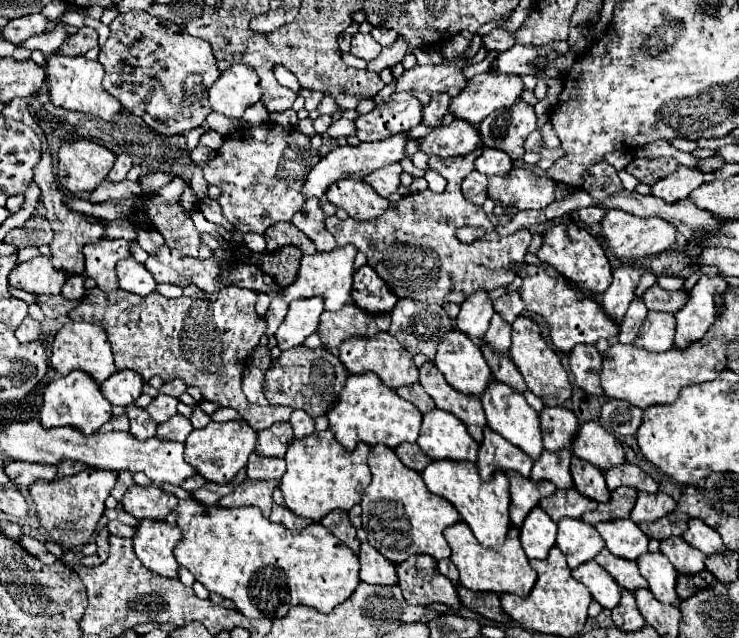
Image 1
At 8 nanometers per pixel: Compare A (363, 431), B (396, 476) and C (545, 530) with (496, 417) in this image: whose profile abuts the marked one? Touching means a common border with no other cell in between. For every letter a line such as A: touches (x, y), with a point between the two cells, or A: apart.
A: apart
B: apart
C: apart

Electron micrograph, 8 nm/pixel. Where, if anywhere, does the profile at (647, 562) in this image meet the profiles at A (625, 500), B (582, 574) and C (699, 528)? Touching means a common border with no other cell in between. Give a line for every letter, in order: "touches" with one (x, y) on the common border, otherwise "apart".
A: apart
B: apart
C: apart

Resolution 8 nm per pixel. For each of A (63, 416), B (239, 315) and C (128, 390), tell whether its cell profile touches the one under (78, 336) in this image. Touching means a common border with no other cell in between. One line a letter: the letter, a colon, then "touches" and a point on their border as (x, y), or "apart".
A: touches (85, 372)
B: touches (106, 337)
C: touches (108, 377)

